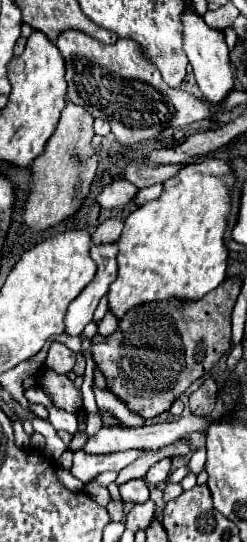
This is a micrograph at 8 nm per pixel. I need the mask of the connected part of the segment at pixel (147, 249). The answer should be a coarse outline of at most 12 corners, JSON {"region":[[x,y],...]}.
{"region":[[207,157],[129,213],[109,311],[223,283],[229,163]]}

